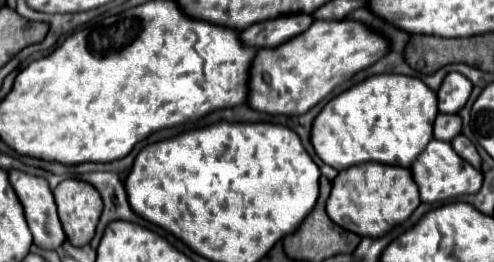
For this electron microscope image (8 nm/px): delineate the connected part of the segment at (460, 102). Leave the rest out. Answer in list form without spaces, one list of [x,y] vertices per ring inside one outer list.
[[[457,72],[447,74],[437,92],[439,112],[457,114],[465,106],[467,98],[471,94],[471,88],[473,88],[473,84],[463,74],[457,74]]]

